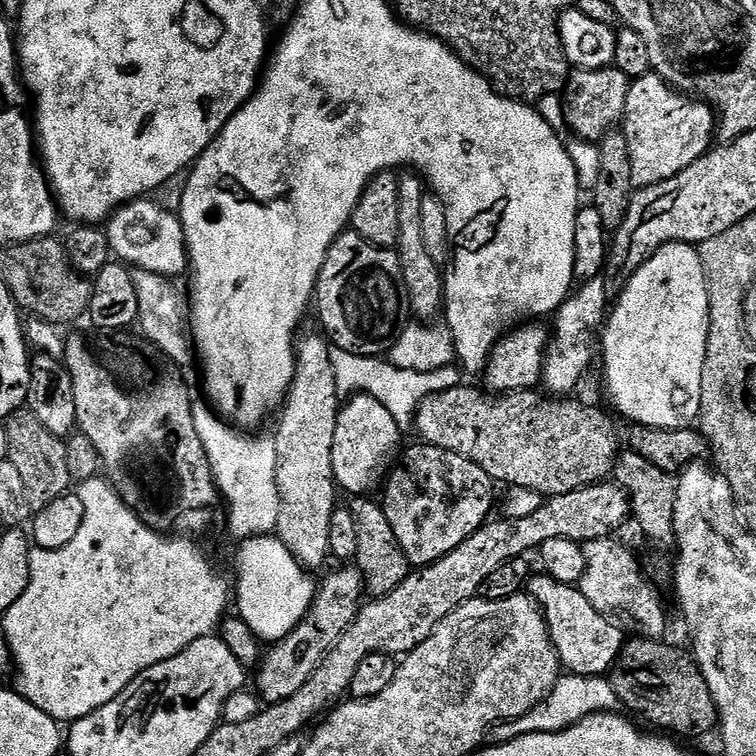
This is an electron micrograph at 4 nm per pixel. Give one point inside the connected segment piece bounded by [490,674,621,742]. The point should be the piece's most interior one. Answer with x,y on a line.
572,698

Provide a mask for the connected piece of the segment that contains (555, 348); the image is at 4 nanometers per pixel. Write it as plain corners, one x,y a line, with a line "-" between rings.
599,278
583,281
556,309
554,313
556,329
553,327
550,332
548,350
544,354
544,375
542,377
543,387
546,386
552,391
549,393
575,393
576,383
583,378
584,371
592,364
592,332
601,331
609,304
606,286
603,279

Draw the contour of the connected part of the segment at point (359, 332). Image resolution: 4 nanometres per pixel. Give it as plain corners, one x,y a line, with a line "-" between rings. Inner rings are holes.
350,232
337,236
335,245
326,254
326,262
316,283
314,310
315,308
324,323
323,331
327,339
335,347
359,356
383,357
403,334
410,320
406,278
403,276
398,252
391,248
374,246
366,242
366,238

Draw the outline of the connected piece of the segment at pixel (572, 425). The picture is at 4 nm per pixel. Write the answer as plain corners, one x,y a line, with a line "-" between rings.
461,384
458,387
452,387
450,390
432,393
425,398
423,402
420,403
419,409
416,412
414,430
420,434
419,439
423,443
438,446
440,449
450,450
452,453
456,453
460,457
464,457
468,461
474,462
475,465
482,467
482,470
485,470
487,476
495,483
500,484
500,482
502,482
506,484
505,486
516,486
534,490
534,492
538,492
545,498
551,498
558,494
572,493
574,490
588,484
605,481
613,473
613,465
617,461
620,452
620,447
618,448
618,438
610,424
609,418
600,409
580,400
572,400
576,398
570,396
548,398
552,400
536,402
532,395
534,394
531,389
520,389
516,392
501,393
494,397
483,389
480,391
467,386
467,384

